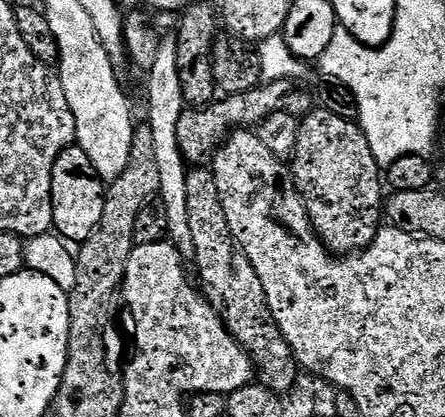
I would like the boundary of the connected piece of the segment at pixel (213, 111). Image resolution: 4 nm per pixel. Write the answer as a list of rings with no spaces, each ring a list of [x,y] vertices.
[[[283,79],[264,82],[245,93],[237,93],[220,98],[218,101],[207,104],[198,109],[184,109],[181,121],[177,121],[175,140],[181,149],[183,158],[191,165],[207,165],[215,158],[216,151],[226,140],[227,136],[236,129],[255,129],[264,123],[270,115],[277,111],[287,111],[299,117],[308,110],[309,104],[301,92],[295,91],[296,80]]]

